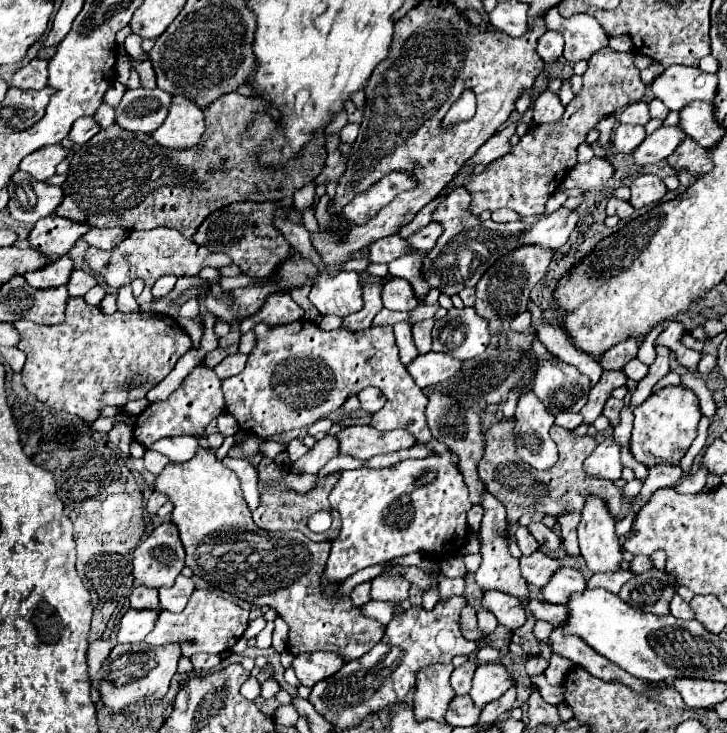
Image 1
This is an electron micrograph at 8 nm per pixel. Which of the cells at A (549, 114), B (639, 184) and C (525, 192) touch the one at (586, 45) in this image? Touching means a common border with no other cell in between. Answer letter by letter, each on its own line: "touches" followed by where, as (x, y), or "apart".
A: apart
B: apart
C: touches (597, 51)

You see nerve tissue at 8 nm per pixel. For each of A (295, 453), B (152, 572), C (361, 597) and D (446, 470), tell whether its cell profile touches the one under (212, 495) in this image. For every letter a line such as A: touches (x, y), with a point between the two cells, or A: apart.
A: apart
B: touches (180, 540)
C: touches (352, 602)
D: touches (327, 559)

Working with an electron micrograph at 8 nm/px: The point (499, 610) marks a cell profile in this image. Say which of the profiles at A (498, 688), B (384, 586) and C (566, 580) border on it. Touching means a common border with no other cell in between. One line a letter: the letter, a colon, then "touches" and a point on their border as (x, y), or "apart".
A: apart
B: apart
C: apart

